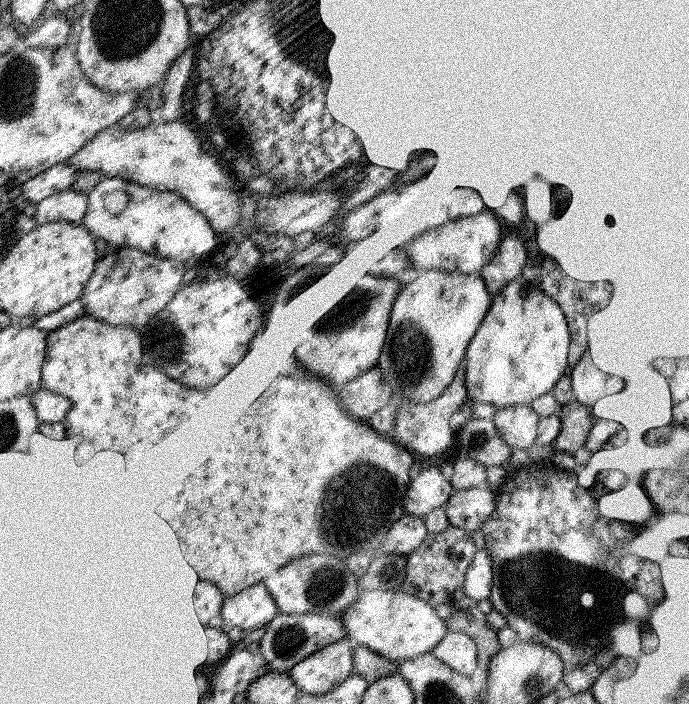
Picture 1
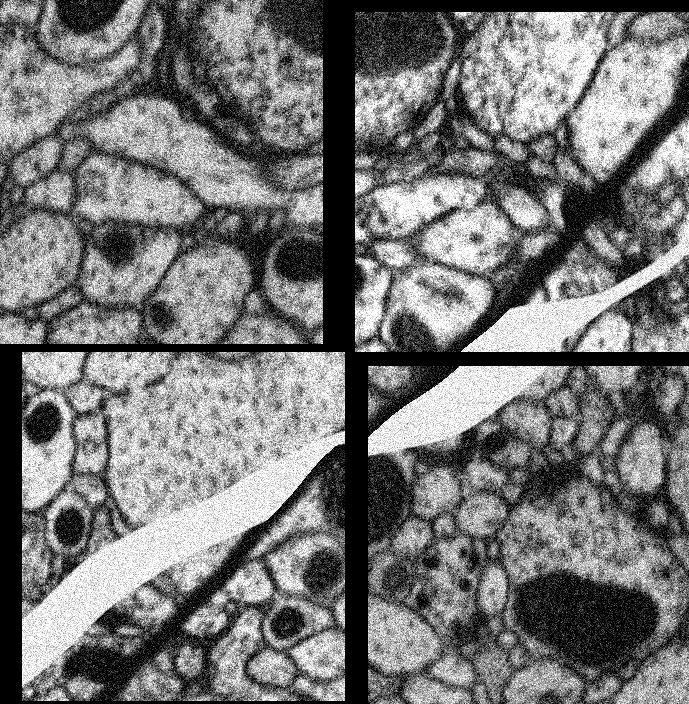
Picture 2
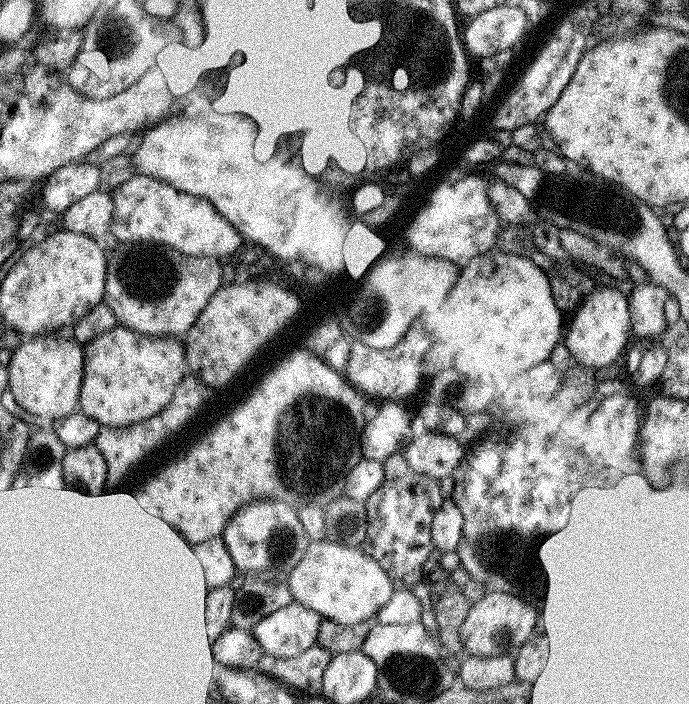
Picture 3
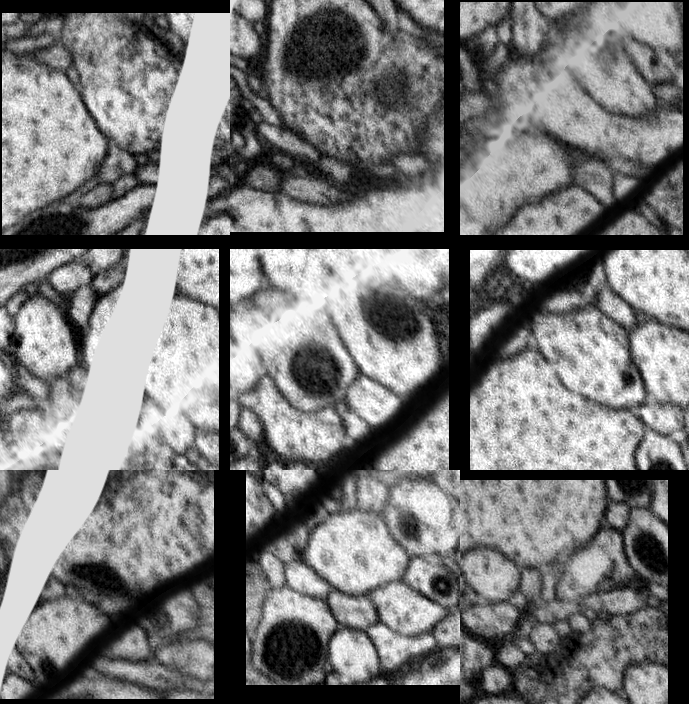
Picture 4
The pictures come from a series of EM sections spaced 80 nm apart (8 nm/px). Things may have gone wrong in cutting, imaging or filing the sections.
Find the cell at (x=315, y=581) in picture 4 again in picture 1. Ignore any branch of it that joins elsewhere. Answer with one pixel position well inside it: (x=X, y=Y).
(x=456, y=650)

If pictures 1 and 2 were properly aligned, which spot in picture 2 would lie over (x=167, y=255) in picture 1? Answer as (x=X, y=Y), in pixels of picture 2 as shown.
(x=158, y=229)

